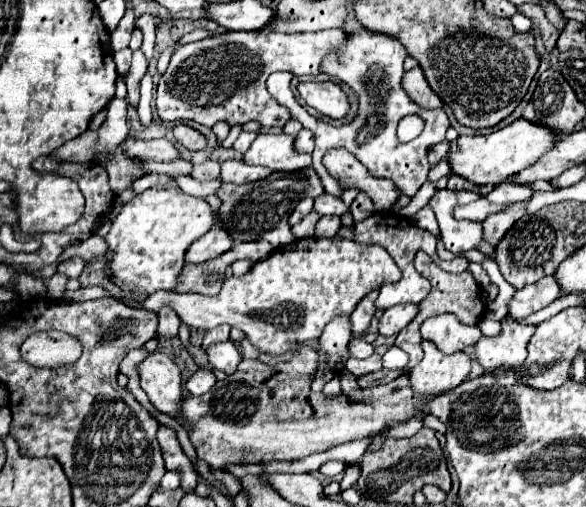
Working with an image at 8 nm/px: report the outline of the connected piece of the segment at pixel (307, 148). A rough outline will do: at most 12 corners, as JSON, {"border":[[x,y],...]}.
{"border":[[308,129],[296,135],[296,151],[312,153],[314,135]]}

